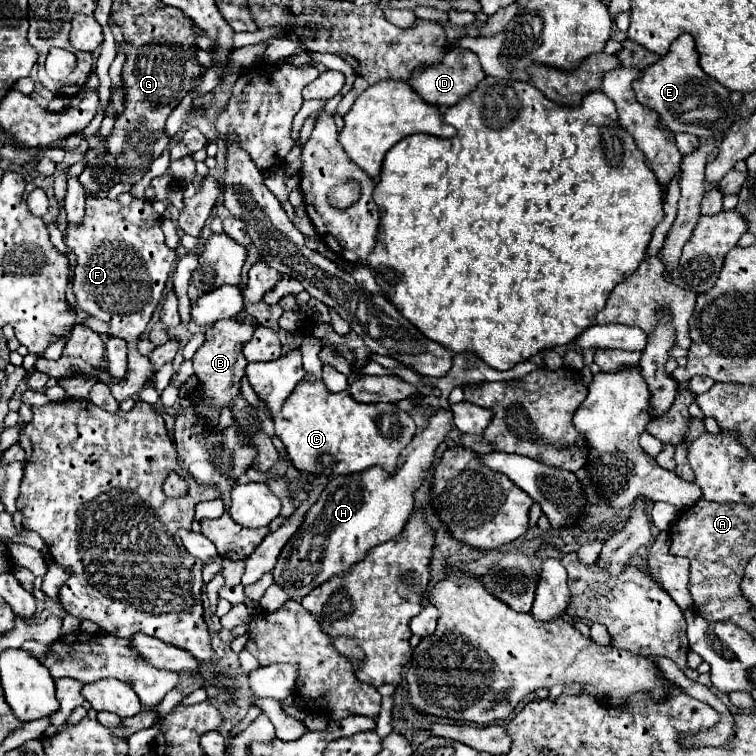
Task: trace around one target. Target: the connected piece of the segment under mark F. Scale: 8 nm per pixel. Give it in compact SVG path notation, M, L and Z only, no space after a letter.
M87 199L85 219L81 225L67 227L67 247L77 255L77 269L75 269L75 283L73 293L77 297L79 307L89 315L109 325L109 335L121 337L129 343L129 371L127 379L113 385L113 397L123 403L125 399L133 397L139 389L143 389L151 377L151 363L145 355L141 355L135 347L139 335L145 331L157 303L161 301L167 277L177 261L177 251L165 245L165 235L161 231L161 217L153 211L149 201L135 199L129 207L121 207L117 201L109 199Z

